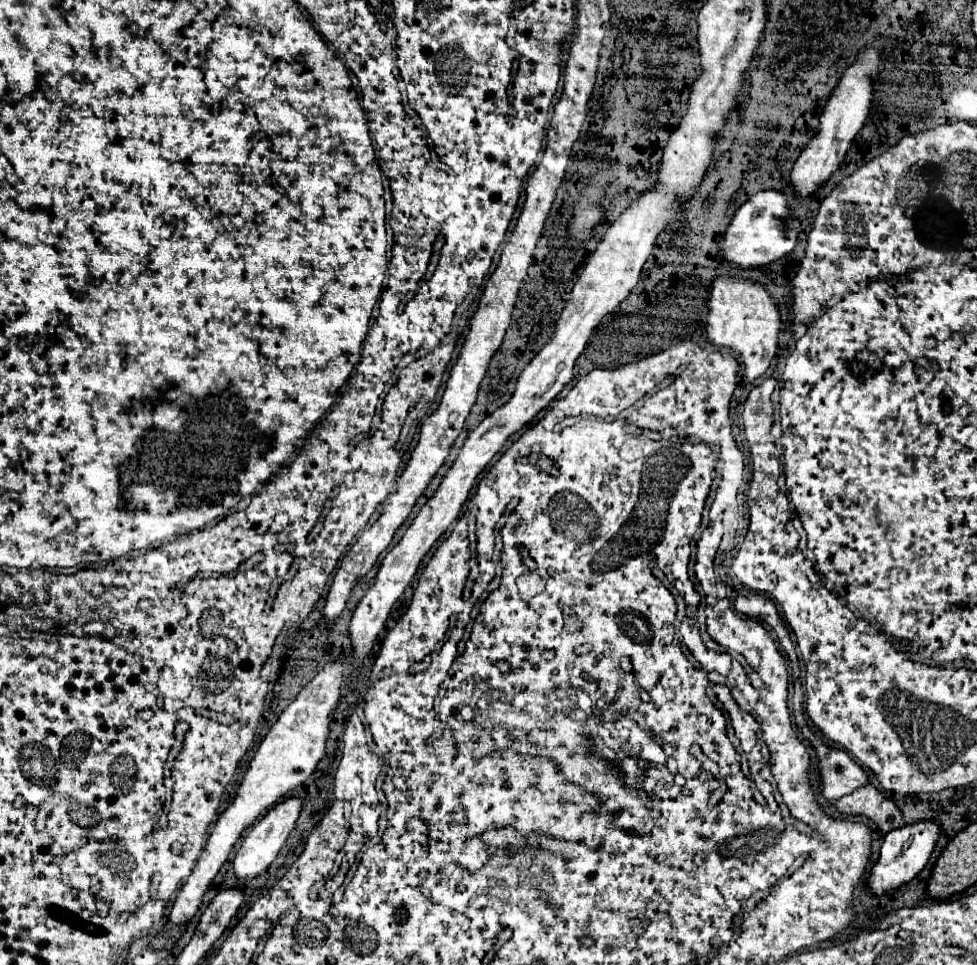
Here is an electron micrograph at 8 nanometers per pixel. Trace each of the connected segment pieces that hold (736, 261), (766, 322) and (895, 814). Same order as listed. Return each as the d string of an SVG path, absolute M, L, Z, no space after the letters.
M762 191L750 197L732 217L732 223L728 225L724 239L720 241L720 259L738 269L764 267L788 255L798 241L798 233L800 223L790 217L786 195L780 191Z
M718 277L712 283L706 339L716 347L728 347L742 357L744 379L748 383L754 383L770 367L770 361L776 355L776 339L778 339L780 325L782 323L780 323L778 307L774 305L774 299L766 293L764 287L756 285L750 279L742 281L730 277Z
M864 785L860 789L856 789L854 793L838 799L834 803L834 807L846 815L868 817L882 831L882 835L886 835L892 829L898 829L902 825L900 809L872 785Z

